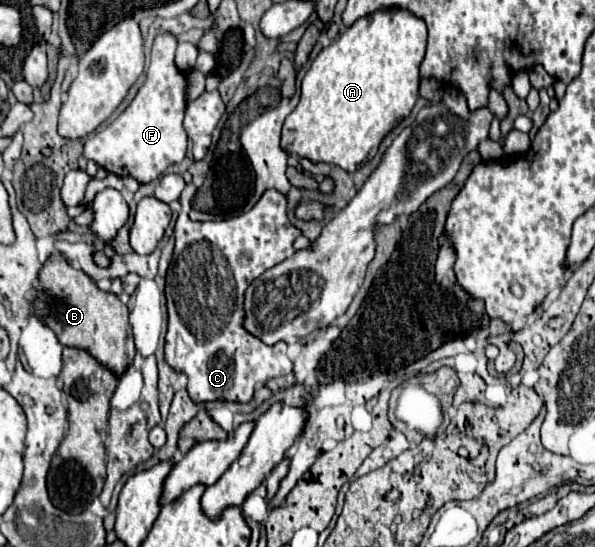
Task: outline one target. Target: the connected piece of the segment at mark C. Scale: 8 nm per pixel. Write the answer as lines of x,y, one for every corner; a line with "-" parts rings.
276,190
264,192
260,202
250,212
244,212
236,218
228,218
220,222
192,222
186,212
178,216
174,228
176,248
166,276
166,298
168,298
166,362
188,376
188,394
192,396
192,400
250,402
256,384
264,386
268,378
286,376
292,372
292,362
286,356
284,342
266,346
264,342
244,332
242,302
244,302
244,290
256,276
260,276
264,270
272,268
272,264
278,264
280,260
286,260
288,256
292,256
292,252
296,252
292,244
298,236
300,230
296,230
288,222
286,196

